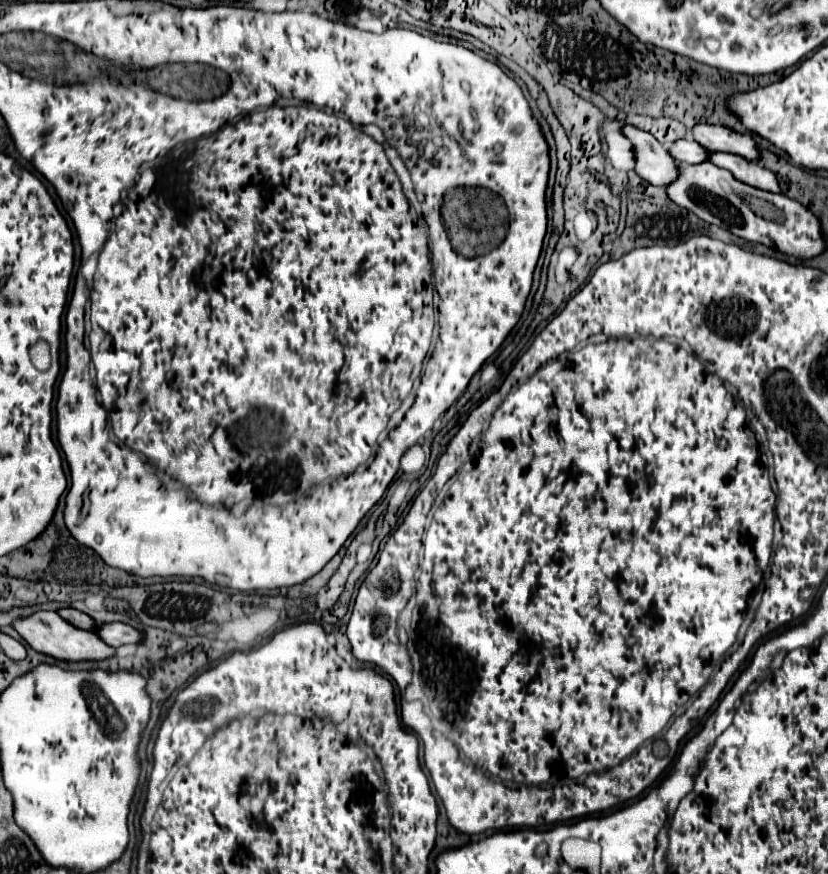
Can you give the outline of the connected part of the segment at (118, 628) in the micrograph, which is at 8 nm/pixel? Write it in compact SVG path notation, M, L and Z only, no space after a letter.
M104 623L104 625L98 625L96 633L110 647L120 647L124 643L138 643L142 639L142 633L126 623Z

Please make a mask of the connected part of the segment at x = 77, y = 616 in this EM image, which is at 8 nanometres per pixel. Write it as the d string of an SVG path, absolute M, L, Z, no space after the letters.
M66 607L66 609L58 609L58 615L60 615L62 619L66 619L68 623L72 623L74 627L78 627L78 629L94 631L94 627L96 627L94 619L90 619L86 613L82 613L82 611L76 611L76 609L72 609L72 607Z

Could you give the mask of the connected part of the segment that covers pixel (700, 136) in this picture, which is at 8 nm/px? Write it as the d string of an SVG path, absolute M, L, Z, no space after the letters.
M694 125L692 137L708 151L726 151L744 159L758 159L758 147L750 135L740 135L722 125Z

